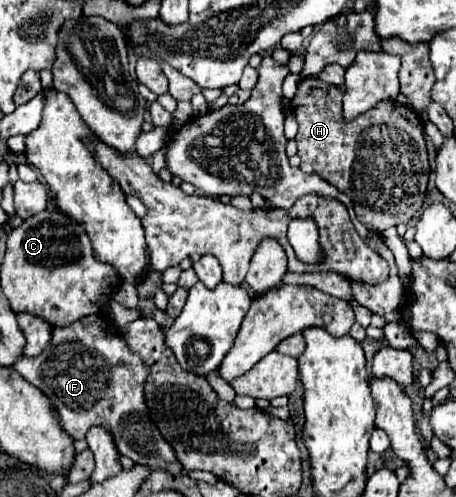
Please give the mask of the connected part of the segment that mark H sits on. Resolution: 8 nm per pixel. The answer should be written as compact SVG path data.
M304 78L292 100L298 120L300 168L318 174L322 180L352 198L356 218L374 232L408 224L422 208L428 186L428 152L420 116L408 106L382 102L374 110L358 116L350 126L342 122L342 92L320 78Z

